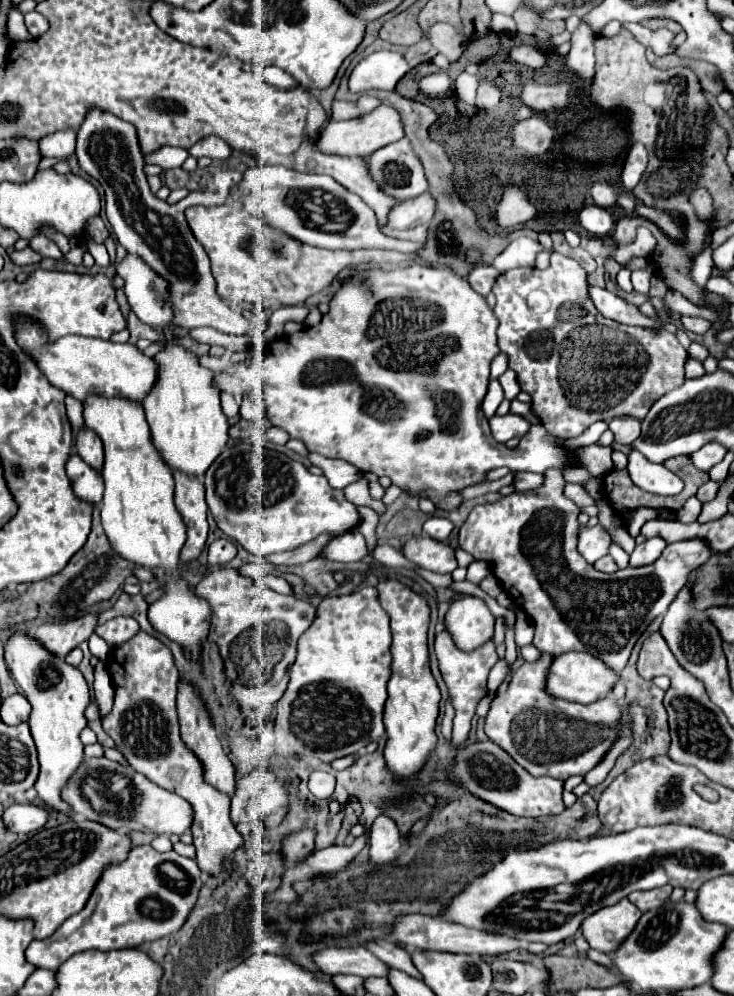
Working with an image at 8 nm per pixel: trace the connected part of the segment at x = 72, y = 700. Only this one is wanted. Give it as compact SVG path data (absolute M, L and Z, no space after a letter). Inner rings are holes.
M21 630L13 632L11 638L7 640L3 658L11 676L15 678L15 682L19 684L19 688L33 706L29 726L41 764L35 790L49 808L59 810L63 814L71 814L69 804L65 804L59 794L69 776L83 760L83 744L79 740L79 732L87 726L85 708L89 706L89 686L81 670L67 664L65 658L45 652L45 648L41 648L31 634Z

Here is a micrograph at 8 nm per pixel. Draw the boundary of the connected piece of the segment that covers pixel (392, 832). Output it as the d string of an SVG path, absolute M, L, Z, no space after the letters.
M377 816L371 826L371 850L369 860L373 864L389 864L393 862L401 852L401 834L395 826L395 822L389 816Z

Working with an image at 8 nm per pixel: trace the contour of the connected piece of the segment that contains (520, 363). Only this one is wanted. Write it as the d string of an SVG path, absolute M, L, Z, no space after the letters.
M553 252L551 266L547 270L521 267L501 274L493 284L492 293L497 298L495 316L499 320L499 350L509 356L509 368L517 372L521 388L531 394L533 412L541 418L543 428L551 436L575 438L589 424L597 420L609 422L615 416L633 416L643 420L657 398L685 382L685 362L689 354L675 334L667 330L655 334L645 328L625 326L603 318L589 296L587 272L563 254Z

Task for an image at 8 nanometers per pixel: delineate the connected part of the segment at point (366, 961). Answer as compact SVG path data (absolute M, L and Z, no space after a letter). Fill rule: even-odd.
M365 946L325 948L315 954L315 964L321 968L321 972L329 976L355 974L361 978L369 978L369 976L387 976L391 970L389 964L379 960Z

